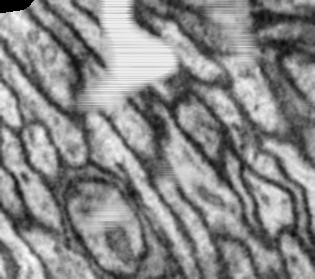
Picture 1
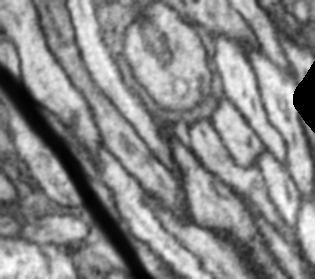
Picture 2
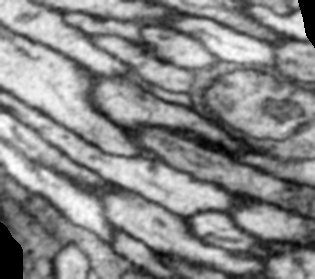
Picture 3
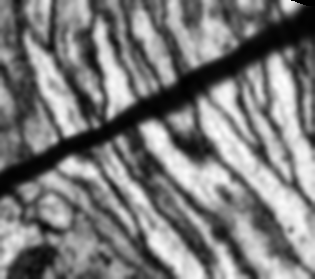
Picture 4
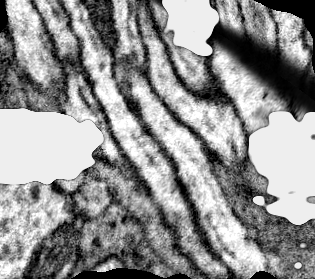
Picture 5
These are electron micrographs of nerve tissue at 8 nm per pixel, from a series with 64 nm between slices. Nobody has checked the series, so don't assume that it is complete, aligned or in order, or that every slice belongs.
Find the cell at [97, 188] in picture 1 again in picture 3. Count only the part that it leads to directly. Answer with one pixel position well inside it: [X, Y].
[247, 99]

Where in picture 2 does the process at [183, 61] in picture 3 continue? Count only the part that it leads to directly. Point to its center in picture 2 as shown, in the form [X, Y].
[243, 144]

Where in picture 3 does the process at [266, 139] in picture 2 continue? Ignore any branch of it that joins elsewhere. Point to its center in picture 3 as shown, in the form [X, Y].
[236, 47]

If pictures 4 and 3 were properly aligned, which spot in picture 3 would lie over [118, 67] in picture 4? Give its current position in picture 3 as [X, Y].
[252, 199]

